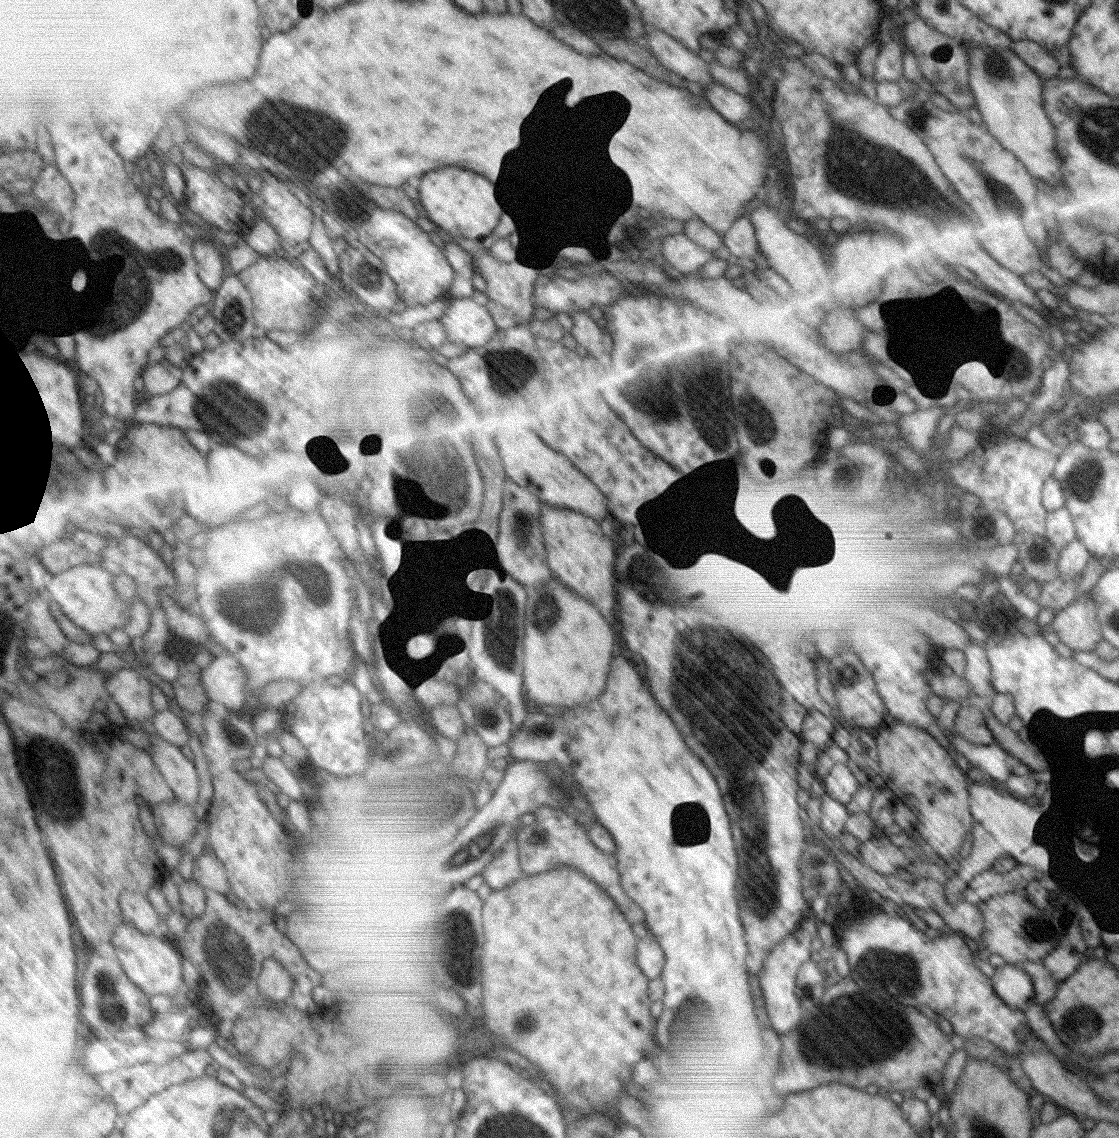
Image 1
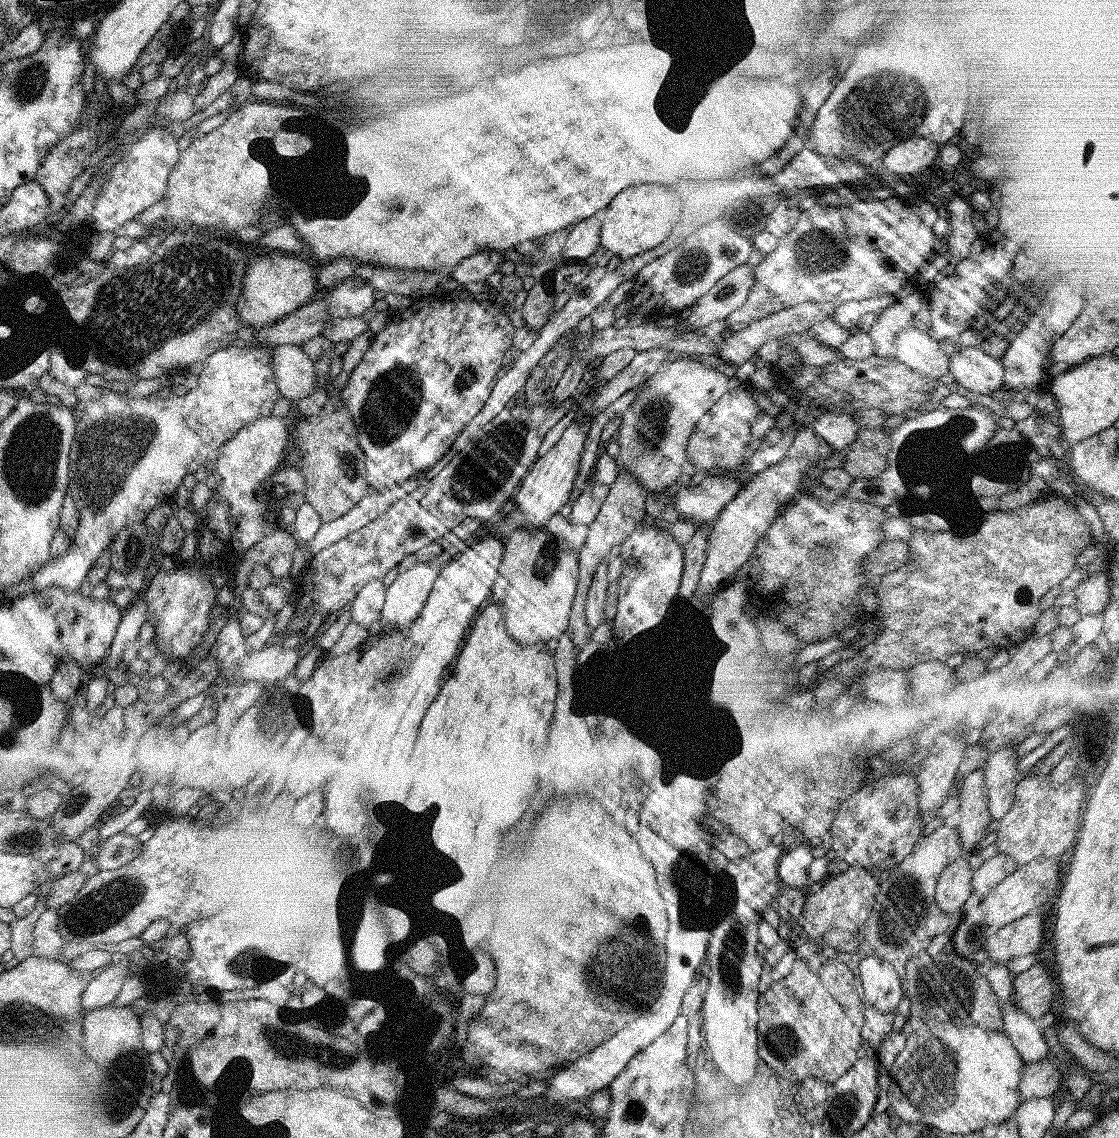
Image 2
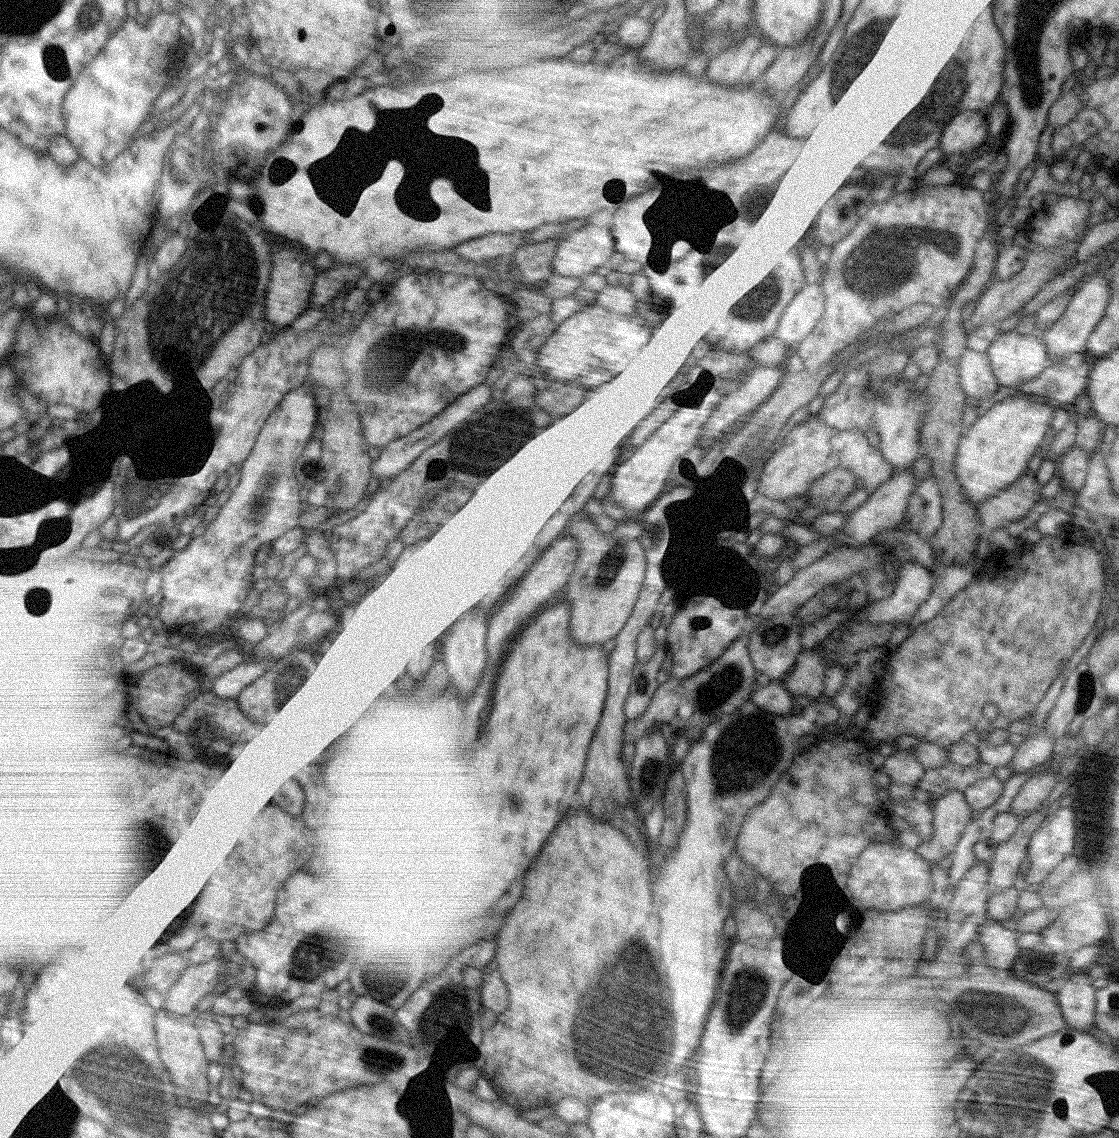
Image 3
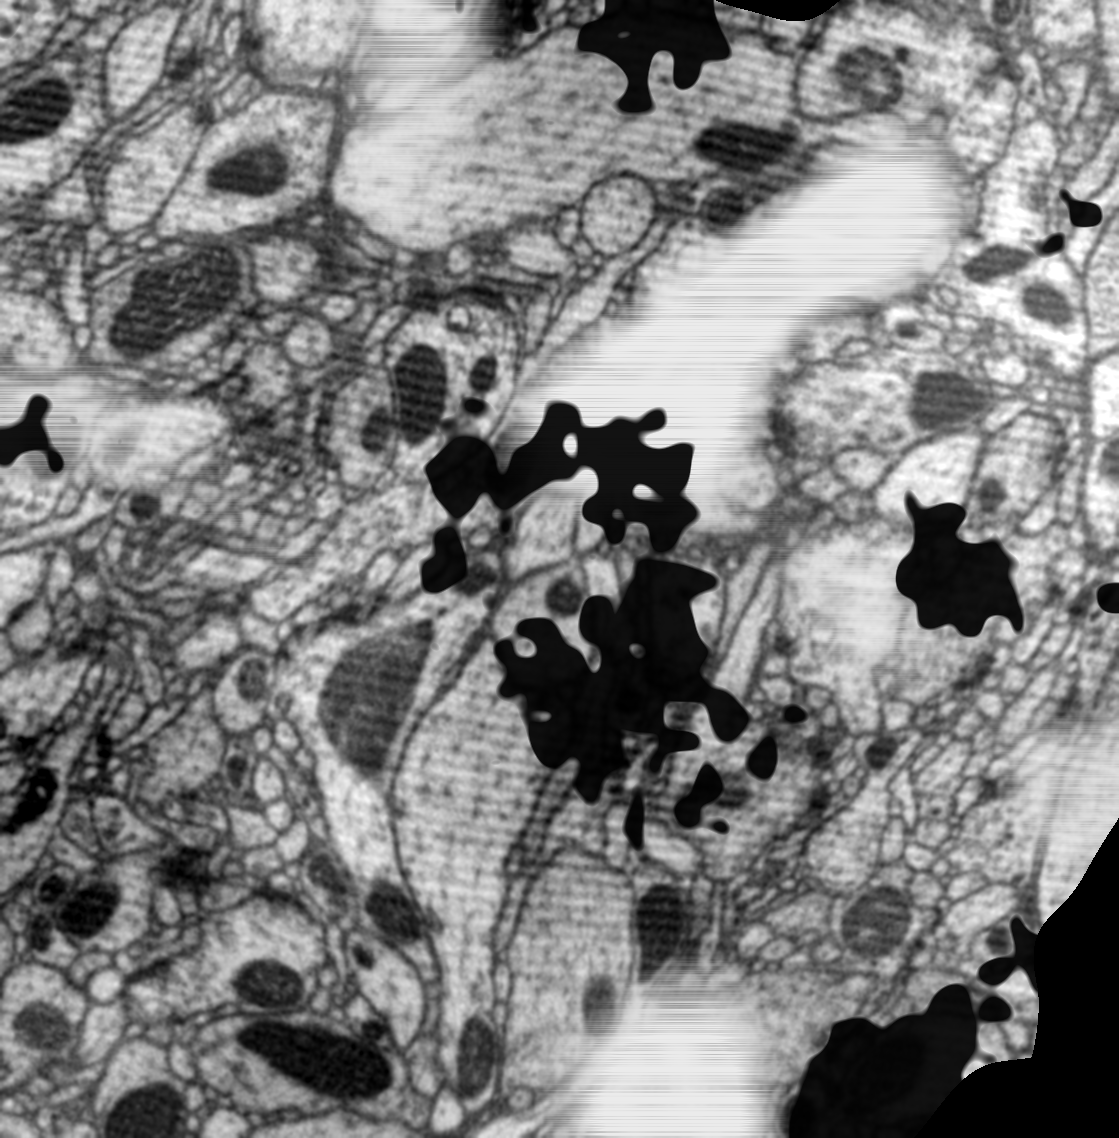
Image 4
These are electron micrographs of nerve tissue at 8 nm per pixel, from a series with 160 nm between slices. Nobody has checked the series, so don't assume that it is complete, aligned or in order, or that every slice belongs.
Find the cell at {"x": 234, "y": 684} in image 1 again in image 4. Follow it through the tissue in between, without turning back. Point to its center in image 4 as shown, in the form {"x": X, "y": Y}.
{"x": 897, "y": 716}

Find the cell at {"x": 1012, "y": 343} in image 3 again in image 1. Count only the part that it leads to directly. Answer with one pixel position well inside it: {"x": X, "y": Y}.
{"x": 159, "y": 380}

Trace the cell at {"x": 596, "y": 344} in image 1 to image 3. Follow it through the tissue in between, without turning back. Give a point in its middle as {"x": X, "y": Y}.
{"x": 533, "y": 259}

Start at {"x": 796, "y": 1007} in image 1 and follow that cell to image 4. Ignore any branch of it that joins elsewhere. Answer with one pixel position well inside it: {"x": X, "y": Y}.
{"x": 389, "y": 980}

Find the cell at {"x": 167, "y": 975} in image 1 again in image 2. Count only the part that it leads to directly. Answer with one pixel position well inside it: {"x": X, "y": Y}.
{"x": 1028, "y": 888}

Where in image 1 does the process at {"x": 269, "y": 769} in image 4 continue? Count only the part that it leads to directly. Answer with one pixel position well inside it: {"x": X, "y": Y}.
{"x": 839, "y": 784}

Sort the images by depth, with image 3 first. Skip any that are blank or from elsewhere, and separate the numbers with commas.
3, 2, 4, 1

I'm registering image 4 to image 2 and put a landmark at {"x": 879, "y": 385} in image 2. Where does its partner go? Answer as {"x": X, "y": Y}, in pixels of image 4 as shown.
{"x": 900, "y": 389}

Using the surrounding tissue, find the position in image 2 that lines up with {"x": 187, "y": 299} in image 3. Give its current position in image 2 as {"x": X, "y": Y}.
{"x": 148, "y": 298}

